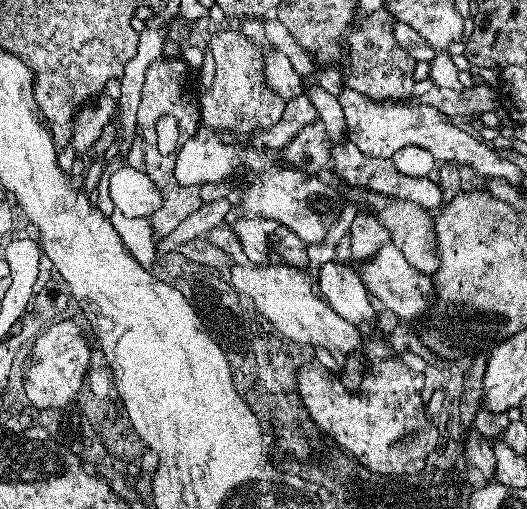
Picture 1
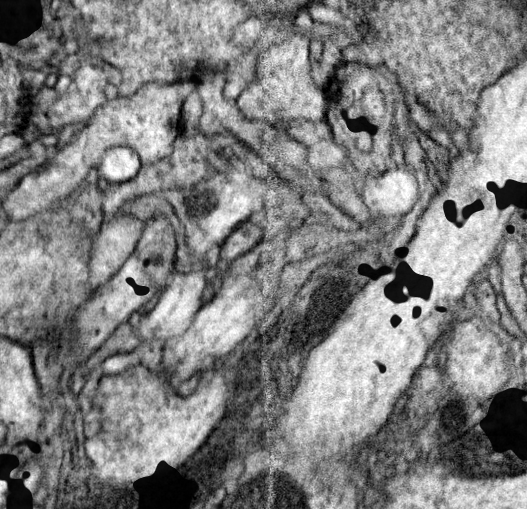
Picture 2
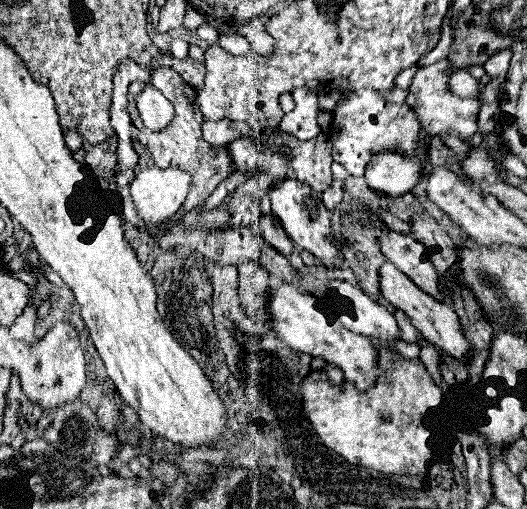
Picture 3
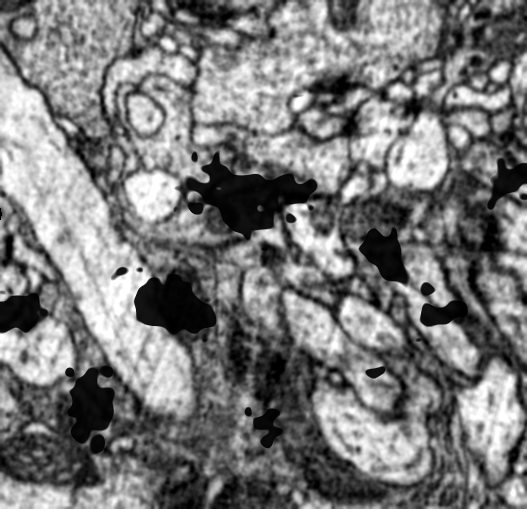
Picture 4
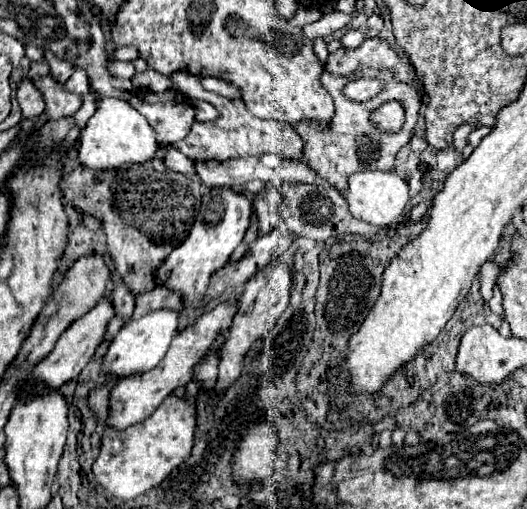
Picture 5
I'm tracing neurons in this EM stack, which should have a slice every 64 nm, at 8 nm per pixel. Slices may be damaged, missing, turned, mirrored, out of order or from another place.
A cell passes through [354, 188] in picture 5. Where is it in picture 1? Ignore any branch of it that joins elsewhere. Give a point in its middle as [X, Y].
[135, 195]

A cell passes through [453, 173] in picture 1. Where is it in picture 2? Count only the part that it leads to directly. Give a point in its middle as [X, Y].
[89, 207]

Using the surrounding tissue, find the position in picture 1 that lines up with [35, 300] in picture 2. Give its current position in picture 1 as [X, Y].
[493, 296]

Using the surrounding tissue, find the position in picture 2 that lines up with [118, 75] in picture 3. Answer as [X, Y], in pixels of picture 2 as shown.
[405, 75]

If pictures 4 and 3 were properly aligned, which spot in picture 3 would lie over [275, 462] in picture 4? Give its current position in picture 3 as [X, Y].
[278, 459]

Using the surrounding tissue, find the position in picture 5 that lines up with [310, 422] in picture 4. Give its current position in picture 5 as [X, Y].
[206, 428]

